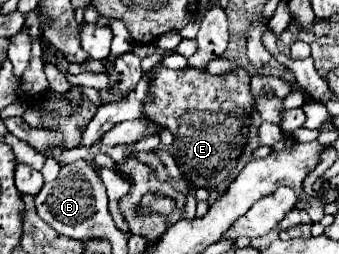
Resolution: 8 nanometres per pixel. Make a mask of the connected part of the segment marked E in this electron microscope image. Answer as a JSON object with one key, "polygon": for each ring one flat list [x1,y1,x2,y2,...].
{"polygon":[[158,67,158,69,150,69,148,71,150,77,150,89,148,93,152,95,152,99,144,99,144,117,154,121,160,127,166,127,172,135,172,147,170,153,176,159,176,165,180,167,180,171,184,173,184,177,190,181,192,187,206,187,208,191,224,191,224,187,228,187,228,183,220,183,230,179,230,175,236,169,238,157,242,153,242,149,248,143,248,127,252,125,252,111,254,111,254,99,250,93,250,73,246,69,240,69,238,73,230,73,230,75,210,75,204,69,194,69,194,67,186,67,186,69,166,69,166,67]]}

